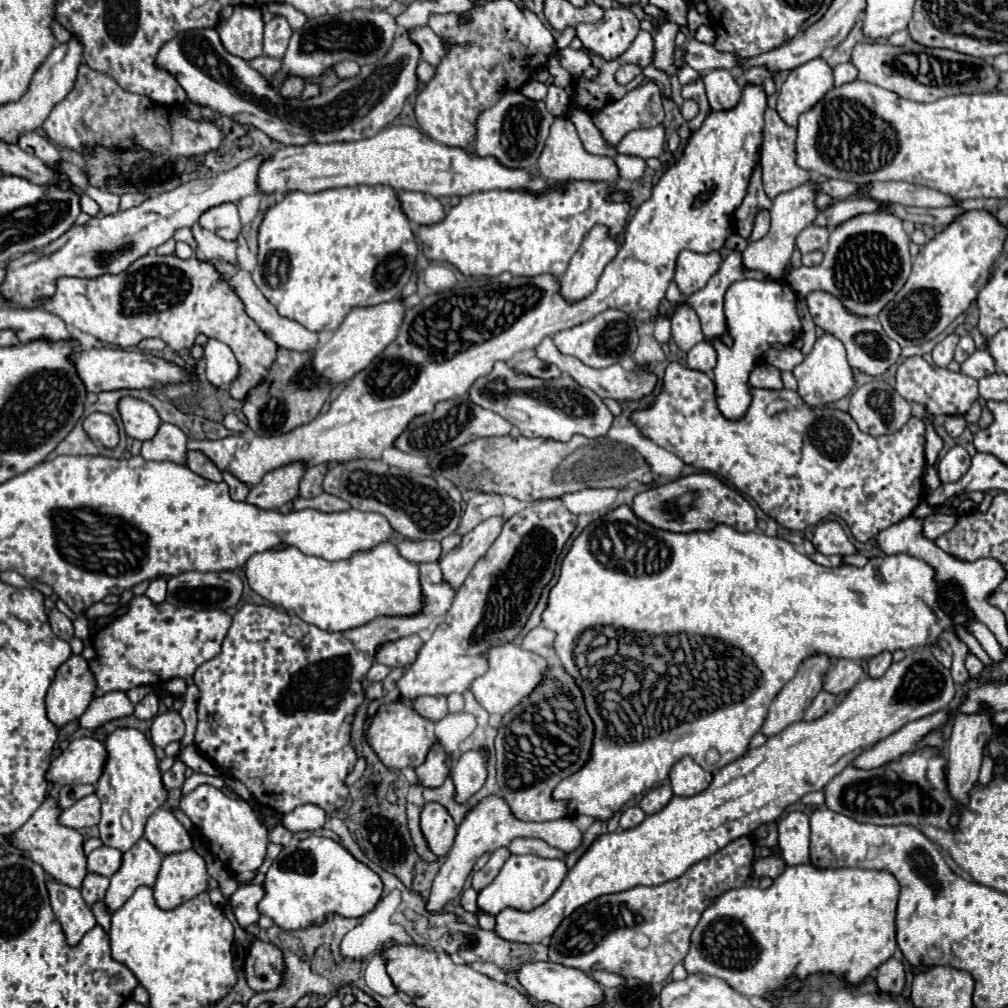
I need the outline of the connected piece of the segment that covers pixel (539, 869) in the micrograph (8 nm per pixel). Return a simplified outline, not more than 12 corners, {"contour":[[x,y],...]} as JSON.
{"contour":[[510,855],[478,907],[532,911],[554,895],[566,863]]}

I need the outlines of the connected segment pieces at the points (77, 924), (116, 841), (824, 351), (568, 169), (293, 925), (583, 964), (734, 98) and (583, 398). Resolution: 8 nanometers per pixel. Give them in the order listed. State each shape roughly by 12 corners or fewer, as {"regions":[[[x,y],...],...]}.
{"regions":[[[48,881],[54,915],[68,945],[96,927],[78,889]],[[116,729],[96,785],[104,845],[128,851],[168,801],[156,753]],[[822,335],[792,371],[810,407],[854,387],[844,345]],[[556,117],[538,169],[548,183],[616,183],[610,157],[584,149],[576,127]],[[342,843],[286,847],[260,913],[286,931],[362,917],[382,879]],[[740,837],[656,887],[600,895],[552,963],[664,983],[716,897],[752,873]],[[730,71],[704,75],[714,111],[732,109],[742,87]],[[496,363],[472,385],[524,437],[604,437],[614,421],[570,375]]]}

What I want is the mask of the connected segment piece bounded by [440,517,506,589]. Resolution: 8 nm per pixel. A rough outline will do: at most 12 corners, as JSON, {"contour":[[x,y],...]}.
{"contour":[[490,517],[462,537],[440,561],[458,589],[498,539],[504,517]]}

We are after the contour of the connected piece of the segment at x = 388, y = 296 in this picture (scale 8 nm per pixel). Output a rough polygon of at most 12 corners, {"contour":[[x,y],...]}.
{"contour":[[386,185],[290,191],[254,283],[334,331],[394,301],[418,255]]}

